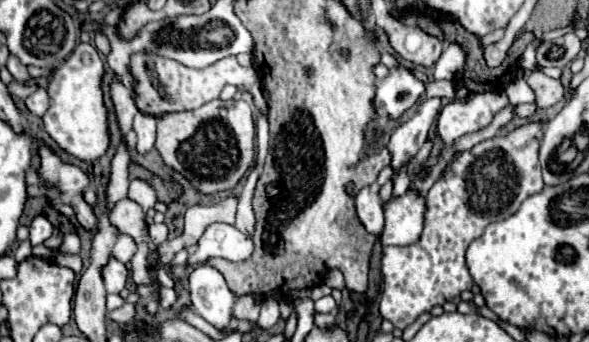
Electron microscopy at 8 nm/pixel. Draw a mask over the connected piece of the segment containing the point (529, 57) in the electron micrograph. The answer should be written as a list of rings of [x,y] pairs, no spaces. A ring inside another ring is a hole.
[[[539,41],[531,43],[531,45],[525,49],[525,53],[521,55],[521,65],[523,65],[525,71],[533,71],[535,65],[537,65],[537,59],[535,59],[535,49],[537,49],[537,45],[539,45]]]

